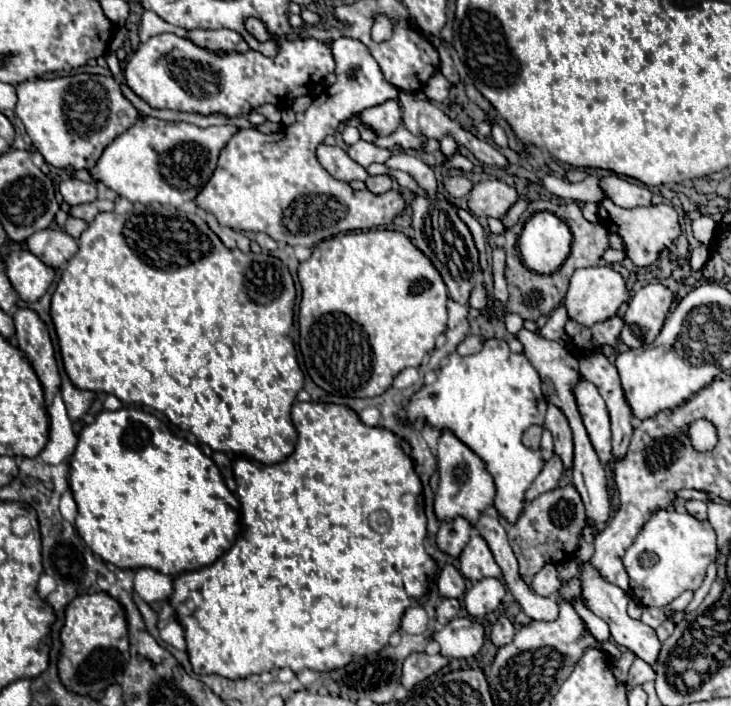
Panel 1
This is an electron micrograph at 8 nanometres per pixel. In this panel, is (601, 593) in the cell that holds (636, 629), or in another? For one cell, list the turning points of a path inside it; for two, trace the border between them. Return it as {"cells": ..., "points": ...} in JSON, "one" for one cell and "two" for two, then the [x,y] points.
{"cells":"one","points":[[619,616]]}

